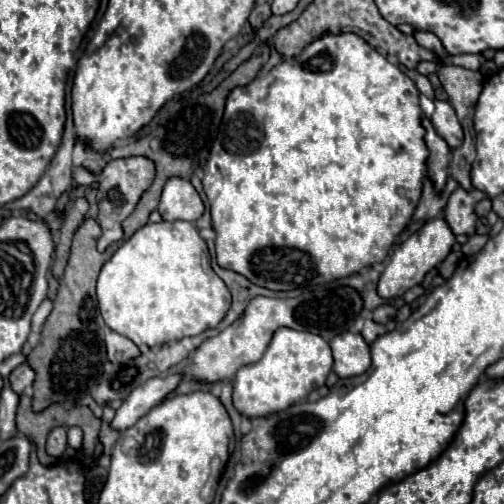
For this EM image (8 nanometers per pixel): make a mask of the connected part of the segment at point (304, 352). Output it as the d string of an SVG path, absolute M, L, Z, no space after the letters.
M278 328L264 352L264 356L248 366L242 366L234 378L234 406L248 418L266 416L270 412L286 410L312 390L326 382L332 370L330 344L312 332L298 332L292 328Z

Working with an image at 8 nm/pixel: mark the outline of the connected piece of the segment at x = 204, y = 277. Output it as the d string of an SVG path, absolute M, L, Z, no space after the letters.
M174 220L148 222L136 230L102 266L98 276L98 306L104 322L118 334L130 338L136 346L160 346L186 336L202 334L206 328L218 326L230 308L230 290L210 266L208 246L192 222Z

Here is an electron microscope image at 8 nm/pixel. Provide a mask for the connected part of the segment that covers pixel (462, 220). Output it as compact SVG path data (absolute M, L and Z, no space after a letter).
M456 188L452 192L452 196L448 198L444 216L452 228L454 234L466 234L466 236L474 236L476 234L476 224L478 224L478 216L474 212L474 206L487 196L479 190L464 190L464 188Z

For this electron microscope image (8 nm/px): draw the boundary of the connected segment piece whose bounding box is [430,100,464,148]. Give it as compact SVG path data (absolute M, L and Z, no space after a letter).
M436 100L434 104L436 104L436 110L430 116L430 120L432 120L436 132L448 142L450 148L460 146L464 134L462 134L462 126L460 126L460 122L456 118L456 112L452 110L452 106L448 102Z

